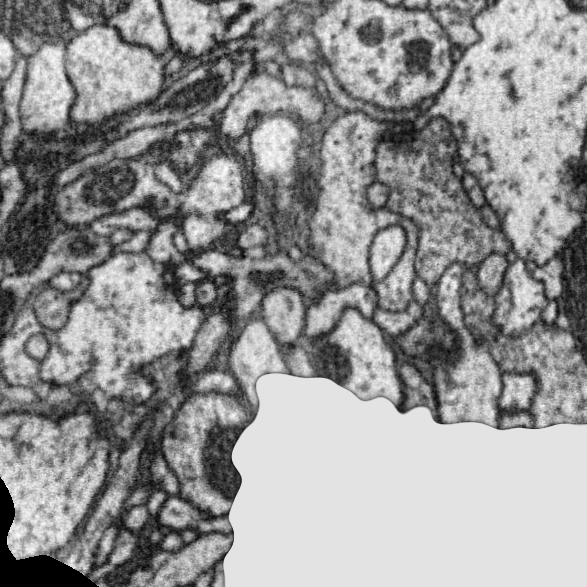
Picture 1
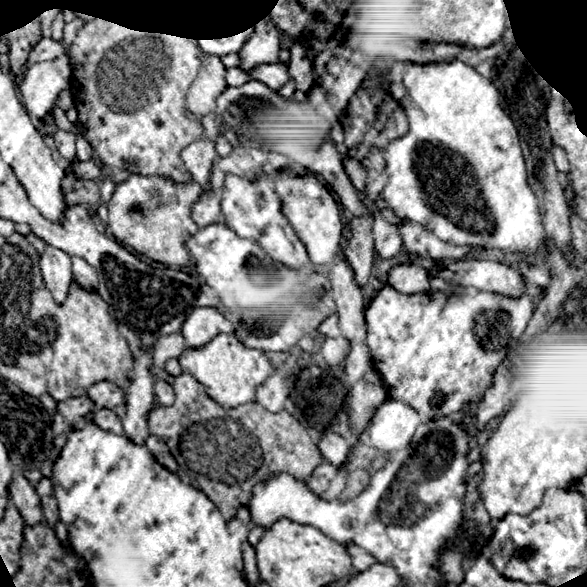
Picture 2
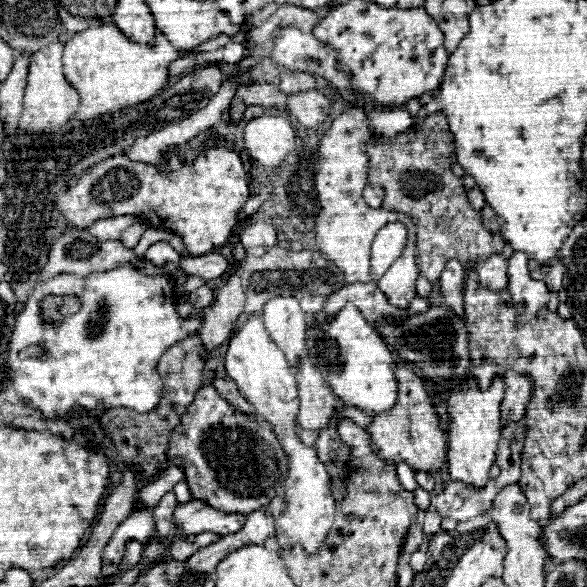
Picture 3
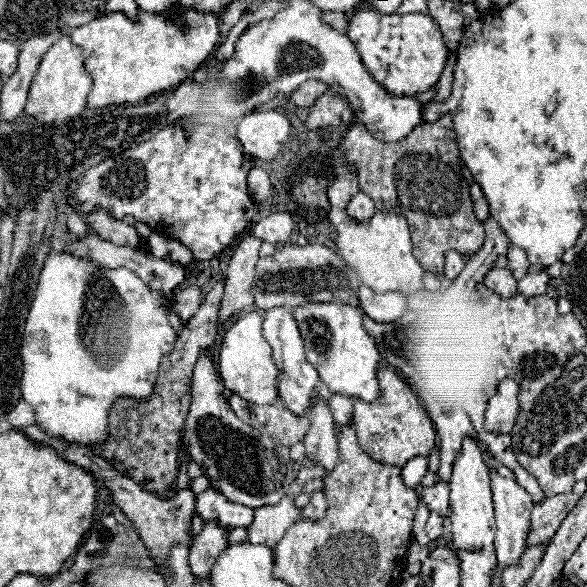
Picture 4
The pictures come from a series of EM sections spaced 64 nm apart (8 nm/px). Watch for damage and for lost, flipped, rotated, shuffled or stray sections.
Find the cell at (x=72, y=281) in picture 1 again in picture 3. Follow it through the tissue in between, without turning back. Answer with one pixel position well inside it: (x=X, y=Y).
(x=108, y=352)

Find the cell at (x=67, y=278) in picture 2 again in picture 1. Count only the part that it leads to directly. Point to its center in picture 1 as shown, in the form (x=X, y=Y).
(x=519, y=390)

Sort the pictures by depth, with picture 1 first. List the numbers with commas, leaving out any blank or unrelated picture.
1, 3, 4, 2

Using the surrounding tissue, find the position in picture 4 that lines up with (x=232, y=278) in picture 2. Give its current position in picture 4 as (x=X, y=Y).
(x=342, y=334)

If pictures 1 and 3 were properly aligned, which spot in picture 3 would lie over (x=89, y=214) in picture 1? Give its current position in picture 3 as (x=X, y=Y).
(x=87, y=218)

